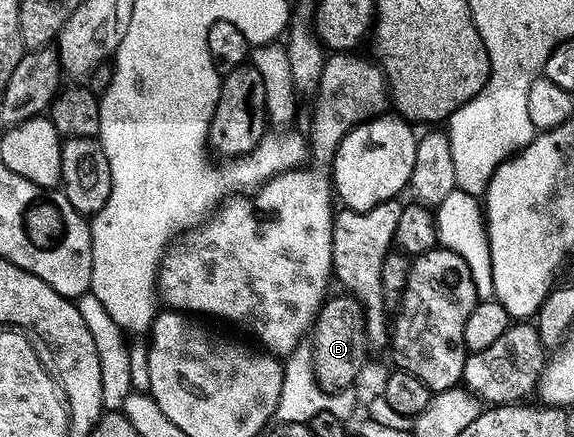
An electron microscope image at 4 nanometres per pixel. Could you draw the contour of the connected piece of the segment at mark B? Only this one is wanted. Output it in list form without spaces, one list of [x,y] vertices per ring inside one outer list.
[[[330,296],[321,306],[315,318],[315,328],[311,333],[313,378],[319,383],[324,393],[343,393],[352,390],[356,383],[356,375],[367,360],[365,312],[361,310],[361,305],[354,297],[340,296]]]

